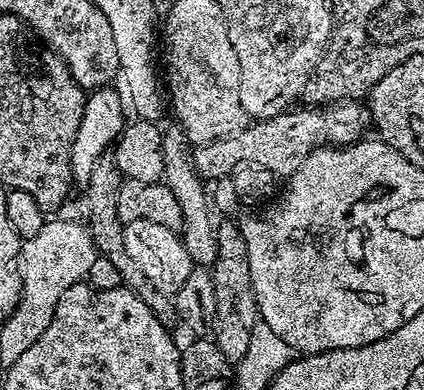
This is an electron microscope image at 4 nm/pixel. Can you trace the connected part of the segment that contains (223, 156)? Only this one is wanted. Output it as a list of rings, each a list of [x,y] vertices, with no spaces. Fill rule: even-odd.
[[[344,101],[330,105],[311,105],[308,111],[288,110],[272,119],[252,122],[244,131],[209,145],[195,147],[193,162],[199,178],[204,181],[223,179],[235,174],[241,167],[263,167],[276,177],[292,175],[318,147],[357,143],[364,138],[369,127],[369,116],[364,104],[359,101]]]

